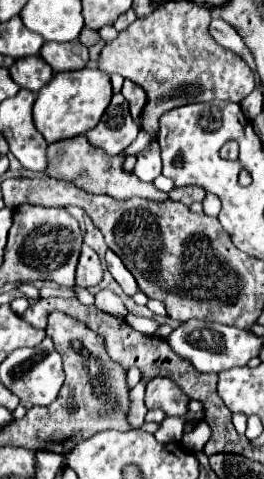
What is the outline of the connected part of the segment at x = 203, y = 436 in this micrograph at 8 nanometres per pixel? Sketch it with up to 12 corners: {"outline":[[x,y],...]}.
{"outline":[[201,421],[183,437],[183,445],[201,451],[209,437],[209,423]]}

